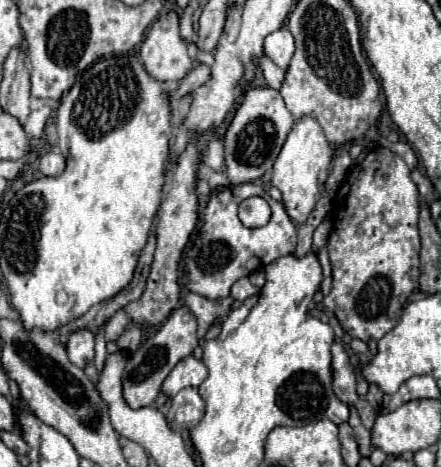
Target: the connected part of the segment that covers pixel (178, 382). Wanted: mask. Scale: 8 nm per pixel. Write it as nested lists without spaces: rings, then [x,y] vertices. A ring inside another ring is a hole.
[[[190,355],[190,357],[182,359],[172,369],[172,373],[166,377],[166,381],[162,385],[162,393],[166,397],[174,397],[184,387],[198,387],[206,377],[208,377],[206,365]]]

